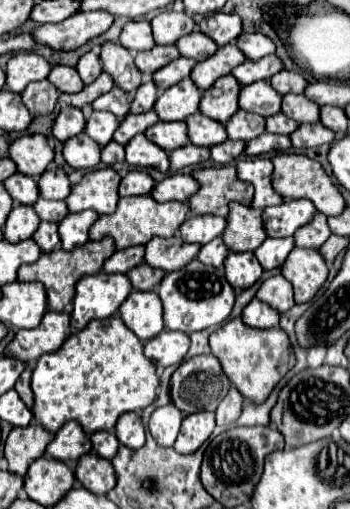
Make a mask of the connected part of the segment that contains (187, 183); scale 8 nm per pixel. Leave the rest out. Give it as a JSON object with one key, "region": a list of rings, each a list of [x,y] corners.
{"region":[[[171,174],[165,180],[157,182],[155,188],[151,190],[151,196],[157,202],[169,202],[169,200],[179,200],[185,202],[193,192],[197,192],[199,184],[193,180],[189,174]]]}

